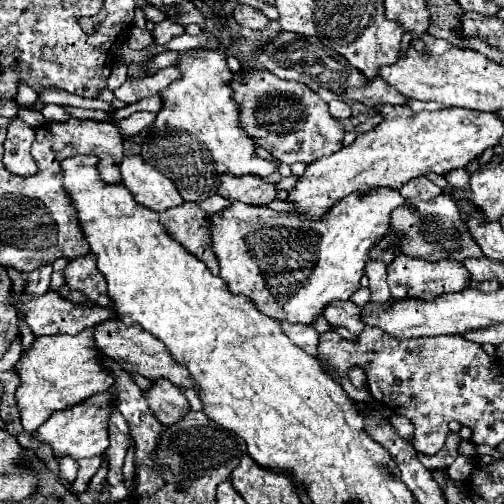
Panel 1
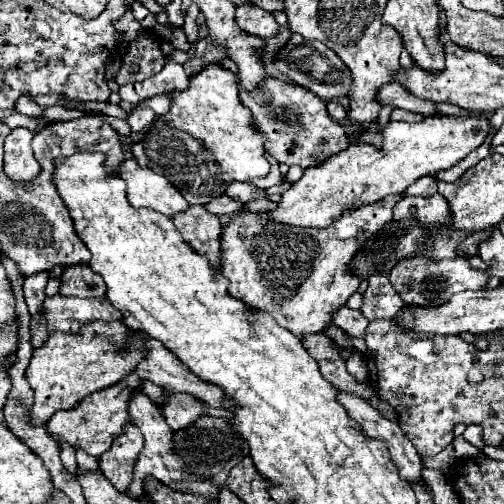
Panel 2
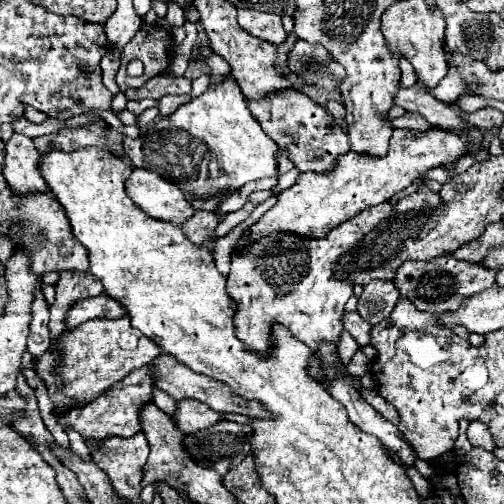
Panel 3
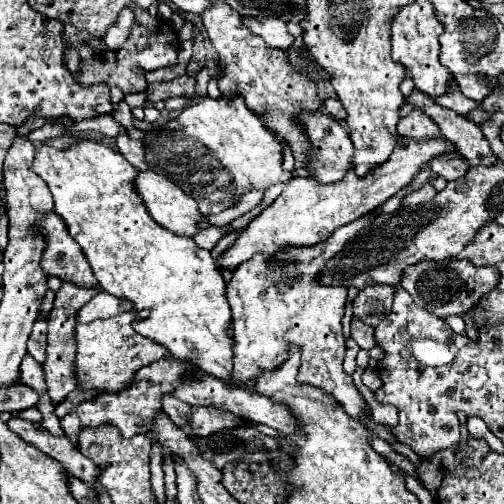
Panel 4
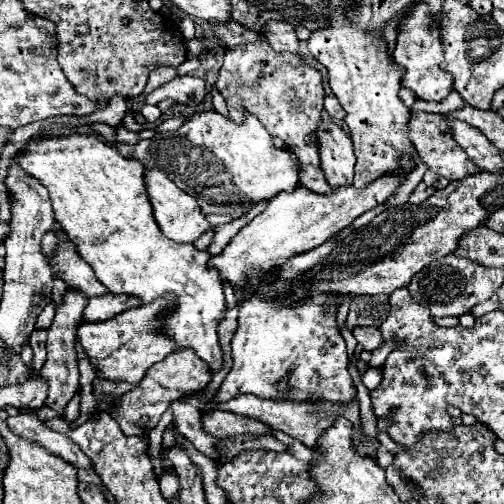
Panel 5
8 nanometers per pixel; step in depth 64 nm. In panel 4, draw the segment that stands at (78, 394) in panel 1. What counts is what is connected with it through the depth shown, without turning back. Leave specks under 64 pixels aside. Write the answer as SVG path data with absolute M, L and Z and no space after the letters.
M126 312L116 318L108 318L108 320L78 324L74 340L76 340L76 360L74 360L76 388L80 390L96 388L100 390L100 394L120 392L124 384L132 382L132 376L138 368L148 366L154 360L160 360L166 356L166 348L160 348L160 344L132 330L132 312Z

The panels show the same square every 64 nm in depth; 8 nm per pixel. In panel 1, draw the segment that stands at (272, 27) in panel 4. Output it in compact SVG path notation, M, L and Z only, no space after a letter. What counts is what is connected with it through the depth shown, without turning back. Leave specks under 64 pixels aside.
M250 6L234 8L234 10L232 10L232 18L234 18L240 26L252 28L252 30L262 30L262 28L266 28L266 24L268 24L268 18L266 18L262 12L258 12L256 8L250 8Z

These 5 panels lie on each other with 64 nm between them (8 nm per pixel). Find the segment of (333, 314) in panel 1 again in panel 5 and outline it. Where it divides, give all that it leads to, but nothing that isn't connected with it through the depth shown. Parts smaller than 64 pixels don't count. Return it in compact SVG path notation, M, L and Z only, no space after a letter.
M360 326L360 328L354 328L352 334L358 340L358 344L364 350L368 350L368 352L376 350L384 342L384 340L380 340L380 330L378 328L364 328L364 326Z

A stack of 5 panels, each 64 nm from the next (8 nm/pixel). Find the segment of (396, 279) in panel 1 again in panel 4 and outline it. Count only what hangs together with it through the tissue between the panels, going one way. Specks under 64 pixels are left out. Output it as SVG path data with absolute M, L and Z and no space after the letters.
M438 260L438 262L420 262L414 266L408 266L402 272L400 286L406 288L406 292L412 296L416 304L426 308L428 312L446 318L450 314L464 314L484 292L490 292L498 284L498 272L492 266L474 266L470 260Z

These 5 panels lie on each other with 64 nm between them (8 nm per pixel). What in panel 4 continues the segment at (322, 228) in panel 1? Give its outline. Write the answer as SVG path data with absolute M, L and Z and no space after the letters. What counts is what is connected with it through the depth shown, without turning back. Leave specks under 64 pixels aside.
M368 212L356 218L352 224L340 226L332 236L314 246L288 246L280 252L274 252L272 258L258 252L252 260L242 262L234 268L232 280L226 286L228 302L232 308L234 324L234 380L238 384L252 384L258 370L272 370L284 362L288 356L288 342L302 346L302 366L300 382L322 388L324 392L336 396L344 404L346 412L362 422L370 432L378 434L388 444L396 444L392 428L378 424L368 410L366 400L356 390L352 378L342 370L344 360L344 334L342 334L342 316L344 304L348 300L348 288L338 286L318 286L322 268L326 262L336 256L348 240L352 240L360 230L372 226L376 220L374 212Z

